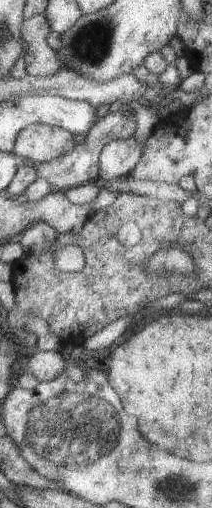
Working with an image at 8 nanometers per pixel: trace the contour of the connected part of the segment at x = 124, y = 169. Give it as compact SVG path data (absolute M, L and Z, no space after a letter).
M133 135L127 139L115 139L109 141L98 159L98 182L116 180L128 176L141 159L143 144L139 144Z

